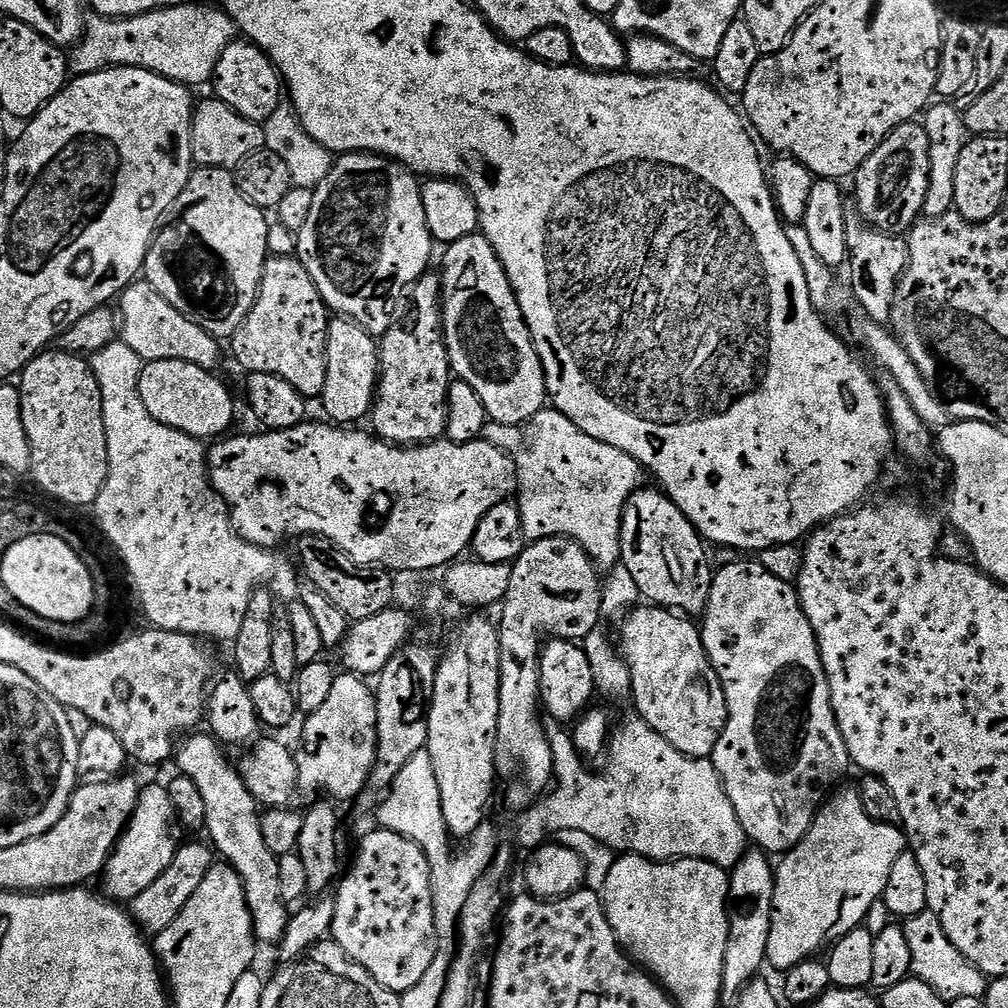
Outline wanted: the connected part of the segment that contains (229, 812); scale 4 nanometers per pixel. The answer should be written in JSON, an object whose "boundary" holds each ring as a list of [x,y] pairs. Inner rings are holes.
{"boundary":[[[196,730],[179,741],[174,753],[174,764],[180,767],[177,768],[179,775],[190,778],[190,782],[194,782],[194,786],[198,786],[198,791],[202,794],[205,807],[203,827],[208,830],[207,839],[211,847],[219,855],[221,852],[224,855],[221,857],[231,864],[238,878],[242,878],[257,941],[261,945],[276,946],[286,934],[290,919],[289,905],[280,889],[280,857],[273,854],[262,838],[261,805],[257,804],[254,794],[250,794],[248,787],[242,782],[237,765],[233,761],[231,764],[224,757],[223,751],[225,749],[215,736],[204,730]]]}

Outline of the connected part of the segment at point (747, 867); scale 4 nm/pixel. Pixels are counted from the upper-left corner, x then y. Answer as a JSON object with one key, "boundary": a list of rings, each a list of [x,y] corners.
{"boundary":[[[748,850],[731,869],[728,878],[728,942],[726,958],[723,962],[721,1001],[732,1006],[740,997],[740,991],[752,980],[761,975],[760,967],[765,967],[770,942],[770,926],[772,925],[772,907],[774,906],[774,890],[776,874],[769,853],[763,850]]]}

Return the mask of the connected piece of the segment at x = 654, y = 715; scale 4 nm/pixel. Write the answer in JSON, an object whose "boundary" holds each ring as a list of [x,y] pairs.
{"boundary":[[[637,606],[619,621],[618,647],[630,670],[630,700],[636,703],[635,715],[642,717],[674,750],[696,760],[707,760],[711,757],[714,746],[718,746],[718,738],[722,738],[722,730],[728,721],[726,694],[720,685],[715,666],[704,649],[700,637],[700,628],[691,619],[677,614],[675,611],[659,606]]]}

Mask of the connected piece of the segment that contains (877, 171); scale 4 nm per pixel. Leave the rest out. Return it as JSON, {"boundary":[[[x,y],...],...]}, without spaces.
{"boundary":[[[909,122],[898,126],[870,154],[870,158],[860,167],[854,177],[856,183],[856,204],[861,220],[865,224],[880,229],[881,232],[904,234],[912,225],[921,219],[924,203],[926,202],[926,190],[930,186],[930,142],[926,138],[926,130],[923,123]]]}

